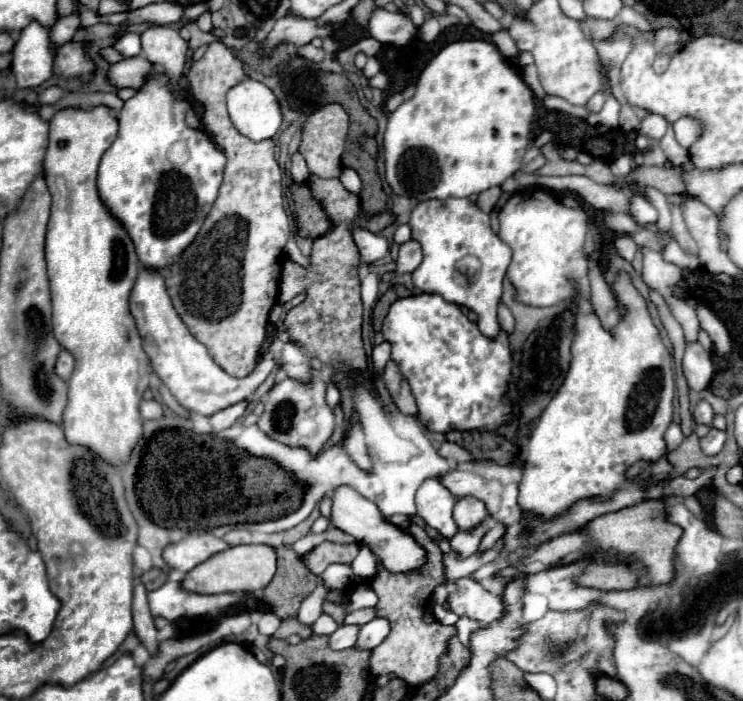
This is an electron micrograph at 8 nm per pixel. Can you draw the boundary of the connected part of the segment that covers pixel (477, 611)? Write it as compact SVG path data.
M461 578L459 586L463 590L463 594L449 598L449 608L457 616L473 618L485 626L503 618L505 602L499 596L487 592L479 582L469 580L469 578Z

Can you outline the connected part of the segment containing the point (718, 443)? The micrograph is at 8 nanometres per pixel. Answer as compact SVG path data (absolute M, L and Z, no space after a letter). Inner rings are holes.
M711 428L709 434L705 438L701 438L701 448L709 456L721 452L723 444L725 444L725 432L723 430L717 430L717 428Z

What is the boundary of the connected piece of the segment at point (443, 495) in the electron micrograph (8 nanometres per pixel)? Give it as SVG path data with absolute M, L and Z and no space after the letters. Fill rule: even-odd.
M429 478L419 486L415 504L417 516L421 516L427 526L437 528L445 538L451 538L453 532L457 532L457 524L453 520L455 496L437 478Z

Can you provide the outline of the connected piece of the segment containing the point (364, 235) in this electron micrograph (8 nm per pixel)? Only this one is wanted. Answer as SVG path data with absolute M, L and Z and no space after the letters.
M355 226L355 228L351 228L351 234L353 234L353 240L357 244L363 264L371 264L389 252L389 242L365 228Z

